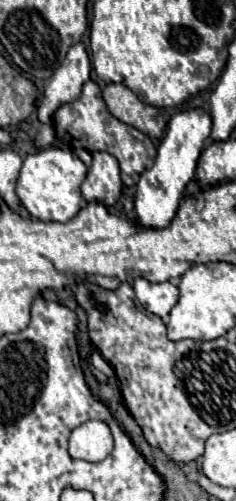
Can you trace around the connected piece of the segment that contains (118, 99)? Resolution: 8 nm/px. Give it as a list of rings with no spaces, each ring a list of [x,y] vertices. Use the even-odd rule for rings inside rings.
[[[108,84],[102,90],[108,112],[116,116],[120,122],[134,126],[144,132],[152,140],[160,140],[166,130],[166,120],[156,106],[144,104],[128,86],[124,84]]]

